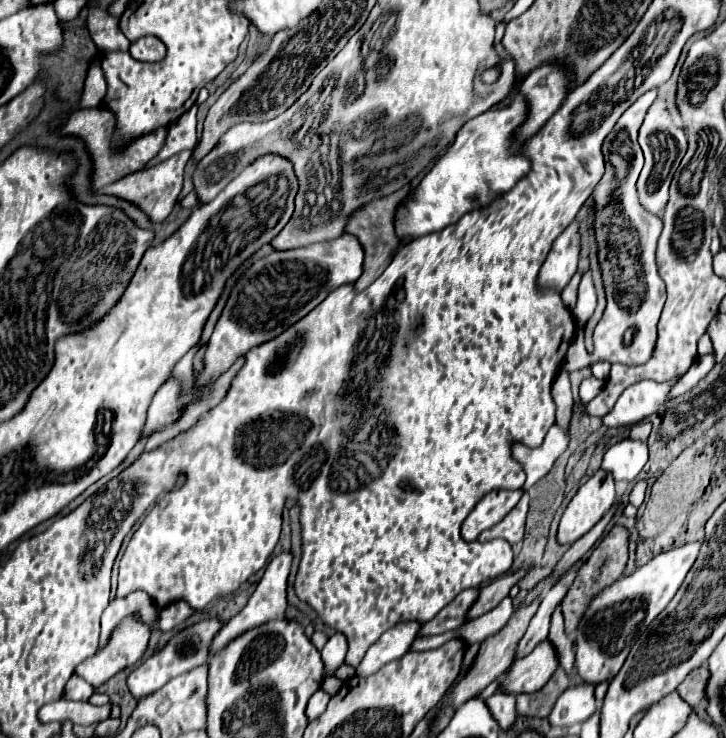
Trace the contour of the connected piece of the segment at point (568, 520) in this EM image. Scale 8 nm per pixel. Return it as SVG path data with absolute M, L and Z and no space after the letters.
M597 470L567 504L559 524L557 540L561 544L573 544L583 534L587 534L613 504L615 504L613 476L611 472Z

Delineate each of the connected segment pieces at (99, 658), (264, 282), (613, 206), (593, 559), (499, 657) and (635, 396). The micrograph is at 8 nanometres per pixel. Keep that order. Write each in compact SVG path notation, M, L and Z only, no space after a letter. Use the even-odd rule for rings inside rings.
M129 616L129 620L121 620L121 624L117 624L109 644L105 644L105 648L95 656L83 660L75 668L75 674L97 688L125 666L139 662L147 650L147 642L149 628L145 628L137 616Z
M349 234L307 248L271 252L269 256L257 260L241 276L237 288L233 288L231 292L223 316L219 318L217 328L207 342L203 372L193 380L193 396L185 396L185 410L197 398L201 388L213 384L221 374L231 368L237 358L245 356L249 348L255 348L265 340L277 338L281 332L285 332L285 328L293 326L315 306L319 306L331 290L343 284L355 284L361 272L363 246L355 236Z
M657 88L645 92L633 106L625 110L611 134L605 138L605 174L599 180L595 198L595 236L599 244L599 264L603 272L607 308L599 320L593 340L593 360L607 360L619 364L645 364L655 348L657 322L665 304L665 284L657 272L655 250L661 234L661 218L649 214L637 198L637 178L643 168L643 152L637 144L637 132L643 124L645 112L657 98ZM643 256L643 262L641 262Z
M613 526L611 532L601 540L601 544L593 550L593 554L589 556L589 560L581 566L581 570L577 572L577 578L571 586L571 590L567 592L565 600L563 600L563 614L565 614L565 632L573 632L581 620L581 614L585 612L585 606L589 606L589 602L593 600L593 596L597 592L601 592L603 588L607 588L609 584L613 584L617 578L621 578L625 566L629 560L629 532L623 526Z
M539 596L537 600L533 600L531 604L515 610L513 616L507 620L507 624L505 624L497 634L493 634L493 636L489 636L487 640L483 640L481 650L479 650L479 654L477 654L471 670L469 670L467 676L455 686L455 690L449 694L447 704L453 704L455 708L459 708L465 700L477 696L485 686L489 686L493 680L501 678L501 676L507 672L507 668L509 668L509 666L513 664L513 660L515 660L515 648L517 648L517 644L519 644L521 636L525 634L525 630L527 630L527 626L529 626L529 620L531 620L533 614L537 612L537 604L541 604L541 596Z
M641 380L629 386L617 400L615 408L603 418L603 424L605 426L627 426L627 424L631 426L631 424L641 422L643 418L651 416L665 404L667 394L675 382L677 380L659 384L653 380Z

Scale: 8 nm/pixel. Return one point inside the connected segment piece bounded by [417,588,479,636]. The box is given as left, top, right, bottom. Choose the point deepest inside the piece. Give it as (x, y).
(454, 615)

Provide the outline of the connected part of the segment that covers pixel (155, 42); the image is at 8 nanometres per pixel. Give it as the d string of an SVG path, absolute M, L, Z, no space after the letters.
M147 36L147 38L139 38L139 40L131 42L129 54L135 60L141 60L141 62L159 62L159 60L165 58L167 48L165 48L165 44L159 38Z

